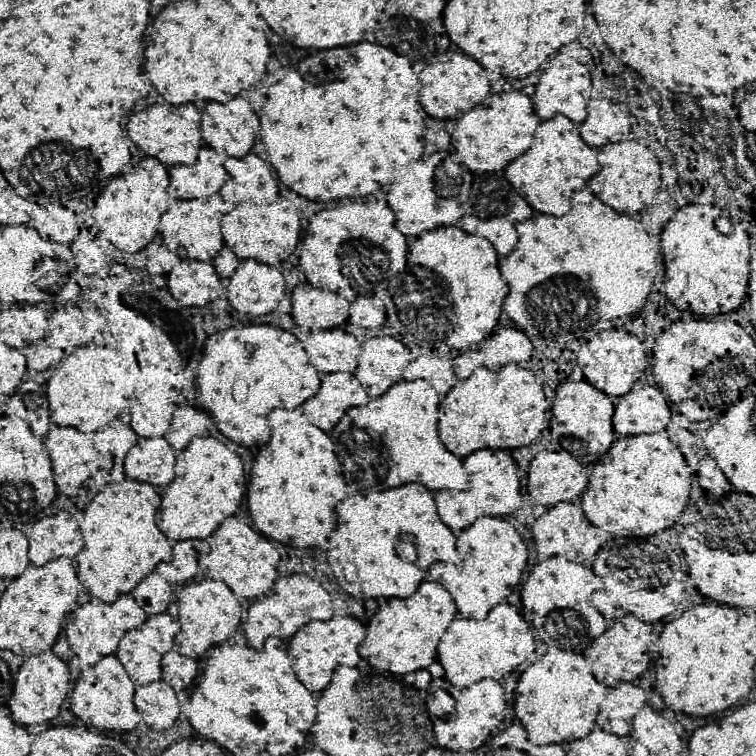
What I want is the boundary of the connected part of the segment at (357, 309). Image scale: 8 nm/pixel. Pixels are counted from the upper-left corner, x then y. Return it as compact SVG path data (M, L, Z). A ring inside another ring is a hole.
M359 296L351 302L351 322L355 322L361 328L375 328L385 320L385 312L377 298L373 296Z

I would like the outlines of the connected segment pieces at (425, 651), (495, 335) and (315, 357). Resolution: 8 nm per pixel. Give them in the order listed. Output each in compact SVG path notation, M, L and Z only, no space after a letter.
M423 582L411 598L389 598L375 610L367 624L367 636L359 652L379 672L417 672L435 662L439 638L455 614L457 606L451 600L451 594L435 582Z
M503 326L489 334L487 344L481 352L485 368L497 370L505 366L503 362L519 362L533 352L533 344L529 338L515 326Z
M343 328L315 330L305 350L307 360L311 360L311 366L321 374L337 370L353 372L357 368L357 342Z

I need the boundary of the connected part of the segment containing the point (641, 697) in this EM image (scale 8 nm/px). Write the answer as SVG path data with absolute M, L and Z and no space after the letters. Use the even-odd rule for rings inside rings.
M623 682L615 688L609 688L603 700L603 706L597 716L597 726L603 732L613 732L613 734L629 734L631 730L631 720L635 712L639 712L645 706L647 694L643 688Z

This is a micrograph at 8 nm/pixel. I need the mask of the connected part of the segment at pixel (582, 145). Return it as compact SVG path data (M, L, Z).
M553 116L551 120L541 120L535 128L531 148L515 156L507 166L507 176L527 196L533 210L541 214L565 216L571 210L571 196L589 184L591 176L599 172L599 164L591 146L579 136L577 126L567 120L567 116Z

